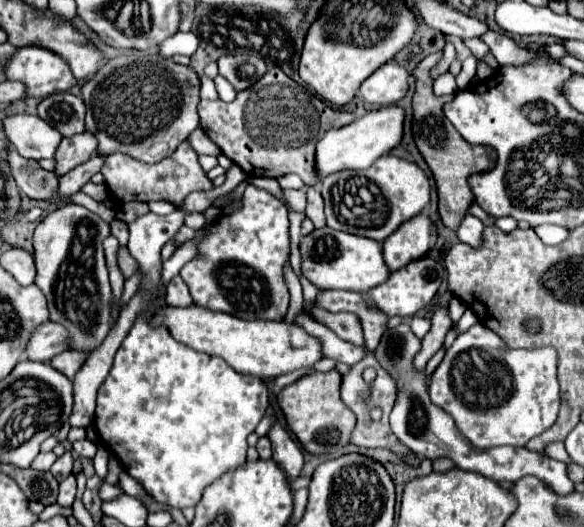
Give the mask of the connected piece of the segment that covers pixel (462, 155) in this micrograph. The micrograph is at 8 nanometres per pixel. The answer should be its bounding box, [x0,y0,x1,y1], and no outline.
[413,53,497,231]

